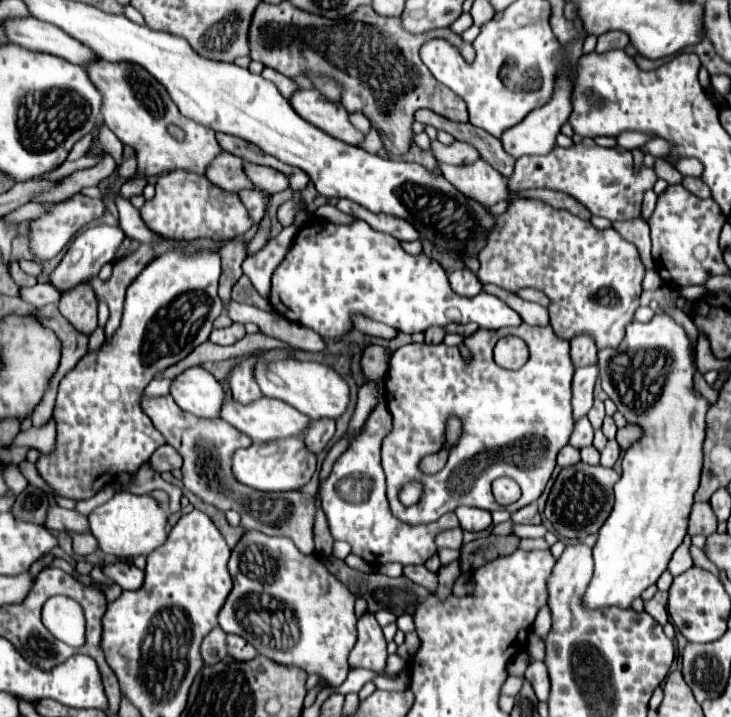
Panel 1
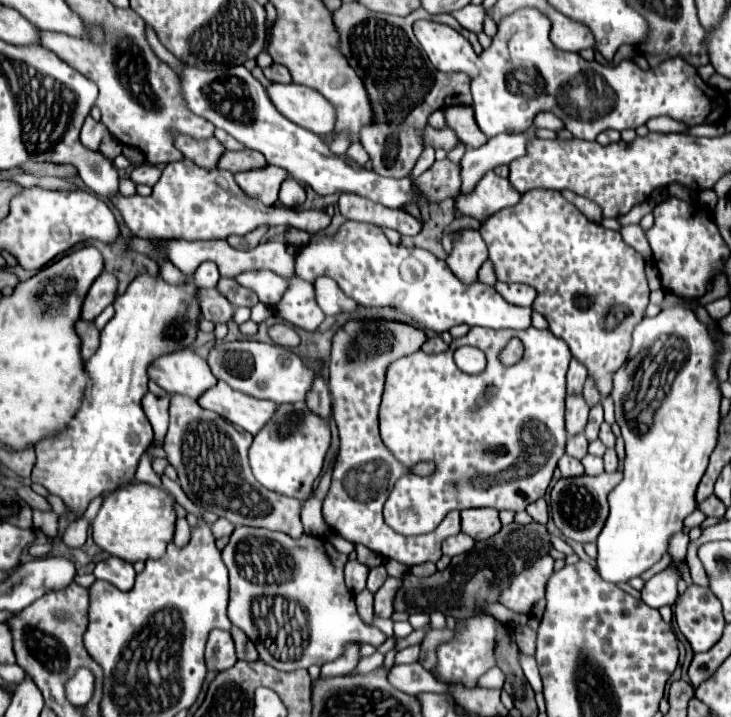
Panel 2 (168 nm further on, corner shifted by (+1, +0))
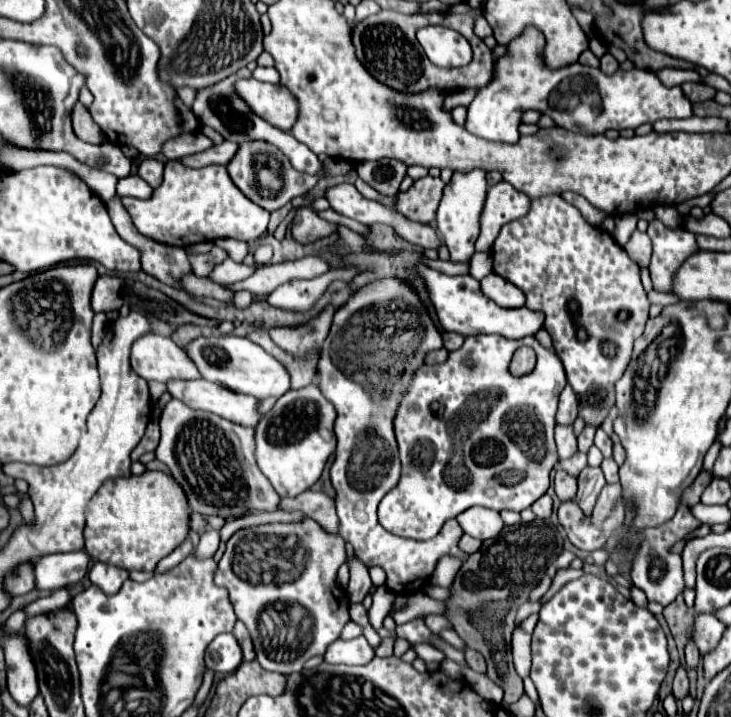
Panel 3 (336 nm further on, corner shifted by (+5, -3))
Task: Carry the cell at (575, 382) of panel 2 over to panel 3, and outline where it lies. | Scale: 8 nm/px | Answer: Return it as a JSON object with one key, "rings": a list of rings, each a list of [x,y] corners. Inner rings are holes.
{"rings":[[[566,385],[564,391],[560,393],[560,405],[558,405],[556,421],[558,423],[574,423],[576,415],[578,415],[578,397],[570,389],[570,385]]]}

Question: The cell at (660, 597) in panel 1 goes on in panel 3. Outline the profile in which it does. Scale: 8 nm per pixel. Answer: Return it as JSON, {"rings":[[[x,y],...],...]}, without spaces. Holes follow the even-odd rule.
{"rings":[[[680,505],[676,511],[676,517],[668,521],[668,525],[660,525],[660,529],[648,529],[648,537],[640,541],[640,549],[636,549],[636,557],[632,563],[632,583],[642,589],[648,597],[648,601],[660,603],[660,605],[670,605],[682,591],[684,591],[684,579],[682,579],[682,559],[680,555],[670,555],[668,549],[684,539],[692,529],[696,529],[700,523],[692,517],[690,509],[686,505]]]}

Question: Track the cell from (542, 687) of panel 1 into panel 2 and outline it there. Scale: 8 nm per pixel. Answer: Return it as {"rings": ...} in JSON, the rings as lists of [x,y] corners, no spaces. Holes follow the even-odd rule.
{"rings":[[[520,654],[520,664],[522,664],[524,676],[530,682],[530,686],[534,688],[534,692],[540,692],[542,690],[542,680],[540,680],[540,674],[538,674],[536,658],[534,656],[526,656],[526,654]]]}

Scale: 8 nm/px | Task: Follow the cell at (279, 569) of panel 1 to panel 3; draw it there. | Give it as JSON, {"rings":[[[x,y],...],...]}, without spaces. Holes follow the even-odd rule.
{"rings":[[[314,519],[288,529],[288,525],[260,525],[258,529],[240,529],[228,543],[216,569],[216,585],[222,585],[230,593],[236,617],[250,631],[256,659],[266,671],[290,675],[302,671],[310,657],[324,655],[328,645],[336,641],[350,621],[346,591],[336,583],[338,567],[346,561],[344,539],[328,535]],[[294,535],[294,537],[290,537]],[[294,539],[296,555],[294,555]],[[286,601],[298,605],[308,613],[306,623],[294,623],[290,633],[266,633],[260,631],[260,613],[268,603]]]}

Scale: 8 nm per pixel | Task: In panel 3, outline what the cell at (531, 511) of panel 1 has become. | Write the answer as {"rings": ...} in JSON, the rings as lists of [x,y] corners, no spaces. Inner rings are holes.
{"rings":[[[542,495],[536,503],[532,503],[530,509],[534,511],[536,517],[540,517],[540,519],[548,519],[550,513],[552,513],[552,499],[550,499],[550,495]]]}

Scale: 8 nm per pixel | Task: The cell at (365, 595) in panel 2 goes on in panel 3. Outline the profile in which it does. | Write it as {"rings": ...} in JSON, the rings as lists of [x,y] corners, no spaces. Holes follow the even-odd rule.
{"rings":[[[356,557],[350,559],[350,583],[348,583],[348,599],[352,605],[362,603],[362,599],[370,593],[372,581],[368,575],[368,567]]]}

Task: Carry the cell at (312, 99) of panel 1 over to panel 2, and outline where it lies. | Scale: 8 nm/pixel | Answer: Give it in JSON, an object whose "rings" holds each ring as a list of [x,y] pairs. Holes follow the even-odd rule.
{"rings":[[[272,82],[268,88],[268,96],[272,98],[272,104],[276,110],[284,114],[290,122],[296,122],[298,126],[304,126],[306,130],[312,130],[314,134],[330,134],[336,124],[334,108],[328,100],[322,98],[322,94],[316,94],[316,90],[300,86],[300,84],[278,84]]]}

